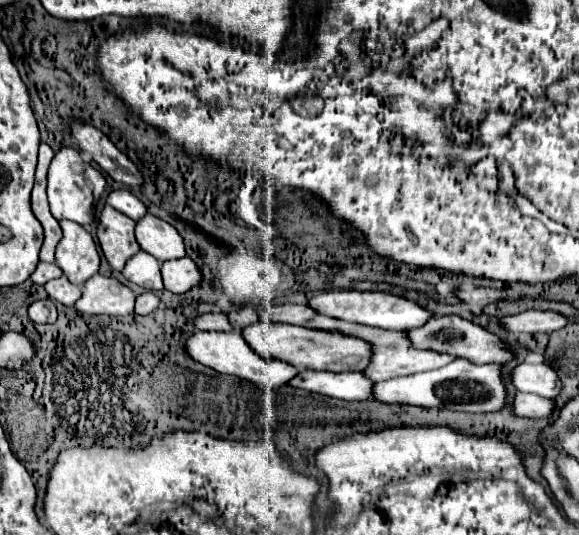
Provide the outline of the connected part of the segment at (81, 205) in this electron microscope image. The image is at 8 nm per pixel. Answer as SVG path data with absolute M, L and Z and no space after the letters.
M62 147L48 171L48 203L50 203L50 213L60 221L60 219L70 219L80 225L88 225L94 219L94 203L102 197L106 187L104 175L94 169L90 163L86 163L80 153L72 147Z

